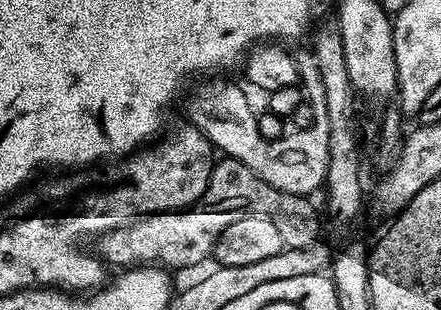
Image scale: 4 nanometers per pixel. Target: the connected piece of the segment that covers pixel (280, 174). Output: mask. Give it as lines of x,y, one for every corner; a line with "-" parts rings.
222,78
217,80
220,81
207,81
208,84
197,90
188,106
189,123
200,129
219,153
242,162
276,190
305,196
319,191
330,166
331,115
328,114
328,102
325,102
322,114
312,110
313,125
283,133
280,139
266,139
260,134
257,111
252,110
245,92
232,82
224,82

